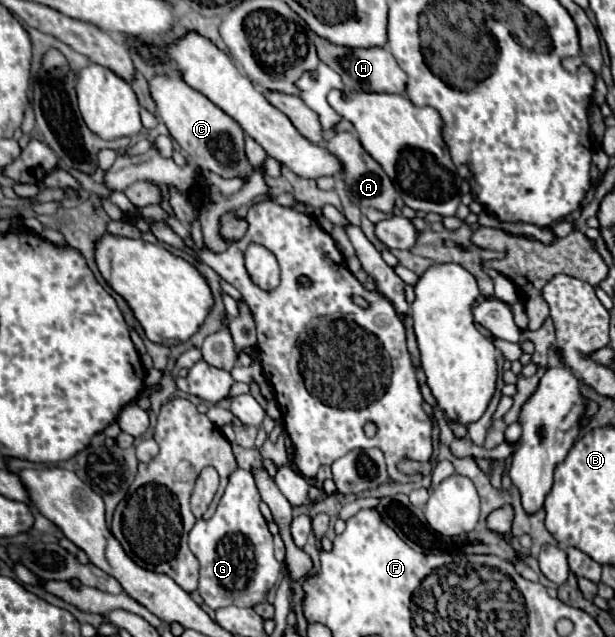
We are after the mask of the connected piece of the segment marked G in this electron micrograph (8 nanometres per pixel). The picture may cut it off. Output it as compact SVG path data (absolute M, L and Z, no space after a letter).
M239 468L229 476L227 490L225 490L215 514L209 520L199 518L189 532L189 548L201 564L201 578L199 578L197 590L201 594L201 598L205 600L205 604L213 610L223 608L223 606L231 606L231 604L255 606L267 598L267 592L275 586L275 582L279 578L281 564L273 556L273 536L271 536L267 522L259 510L259 502L261 502L261 496L255 486L253 474Z

